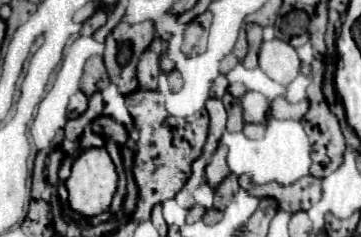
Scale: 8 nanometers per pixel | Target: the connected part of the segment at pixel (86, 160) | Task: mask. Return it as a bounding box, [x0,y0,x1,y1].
[65,147,117,215]

